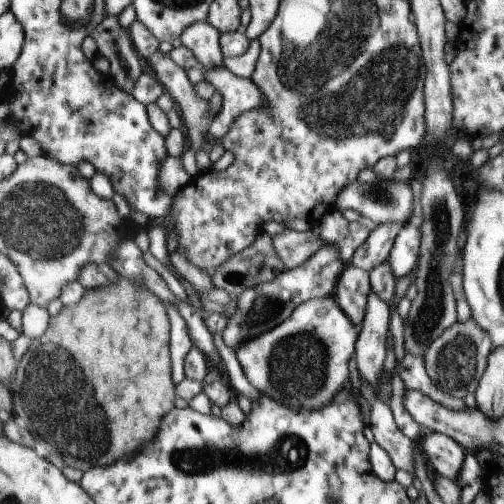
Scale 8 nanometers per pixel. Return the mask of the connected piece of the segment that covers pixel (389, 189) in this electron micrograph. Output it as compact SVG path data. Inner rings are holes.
M376 178L375 184L359 184L359 182L355 180L351 185L345 186L345 188L341 190L337 197L336 204L337 211L347 210L347 208L349 208L349 210L355 210L355 212L359 212L361 216L369 218L369 220L371 220L371 222L375 222L375 224L395 222L395 224L399 224L400 228L401 224L408 222L409 217L411 216L411 210L413 210L413 192L411 192L408 182L396 182L392 178L389 180Z

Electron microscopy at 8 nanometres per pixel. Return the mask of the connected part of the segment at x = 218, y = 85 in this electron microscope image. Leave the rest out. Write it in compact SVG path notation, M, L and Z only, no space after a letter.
M205 66L200 68L204 78L223 96L223 110L215 116L209 128L209 136L215 141L220 142L225 138L227 130L241 114L269 106L267 98L253 80L233 74L226 66L213 70L207 70Z

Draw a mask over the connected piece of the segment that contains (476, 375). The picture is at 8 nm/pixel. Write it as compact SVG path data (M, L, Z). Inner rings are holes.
M471 316L465 320L457 319L425 350L422 356L425 372L435 388L439 388L443 394L457 399L465 398L467 394L474 394L491 347L489 336L480 330Z

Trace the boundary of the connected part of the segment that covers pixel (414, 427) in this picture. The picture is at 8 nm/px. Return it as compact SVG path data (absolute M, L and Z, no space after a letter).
M397 372L391 375L391 398L389 398L388 407L393 417L395 426L410 440L416 443L420 438L419 425L409 416L403 406L403 396L405 396L403 381L399 378Z

